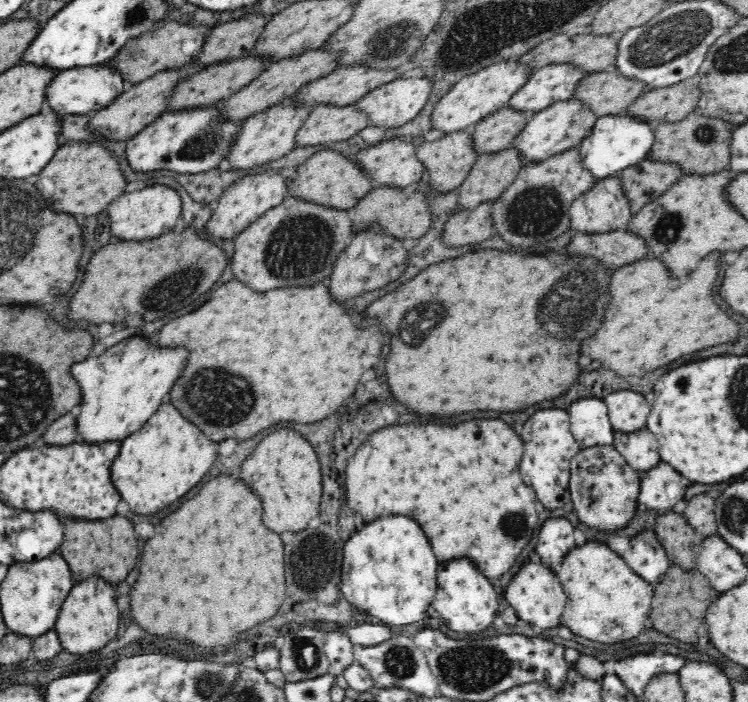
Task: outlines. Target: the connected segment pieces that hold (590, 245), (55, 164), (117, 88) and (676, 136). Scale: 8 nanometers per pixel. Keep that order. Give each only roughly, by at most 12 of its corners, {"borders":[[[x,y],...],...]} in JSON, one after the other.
{"borders":[[[625,227],[576,232],[568,252],[615,269],[644,258],[641,234]],[[100,142],[61,146],[34,184],[58,212],[106,210],[128,184]],[[108,64],[58,71],[48,85],[61,116],[107,107],[130,84]],[[699,111],[654,124],[648,158],[684,174],[730,162],[732,130]]]}

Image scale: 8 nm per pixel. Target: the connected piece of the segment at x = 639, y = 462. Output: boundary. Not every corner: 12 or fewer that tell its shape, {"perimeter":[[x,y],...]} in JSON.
{"perimeter":[[648,428],[615,431],[612,445],[639,472],[660,462]]}

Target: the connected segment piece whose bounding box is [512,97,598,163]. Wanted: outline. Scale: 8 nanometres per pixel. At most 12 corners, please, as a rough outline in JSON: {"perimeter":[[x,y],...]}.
{"perimeter":[[577,98],[537,113],[513,140],[526,162],[577,147],[596,116]]}

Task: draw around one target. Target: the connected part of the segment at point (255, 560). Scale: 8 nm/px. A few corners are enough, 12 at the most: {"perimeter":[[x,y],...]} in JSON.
{"perimeter":[[218,476],[146,540],[130,612],[206,648],[280,610],[284,546]]}

